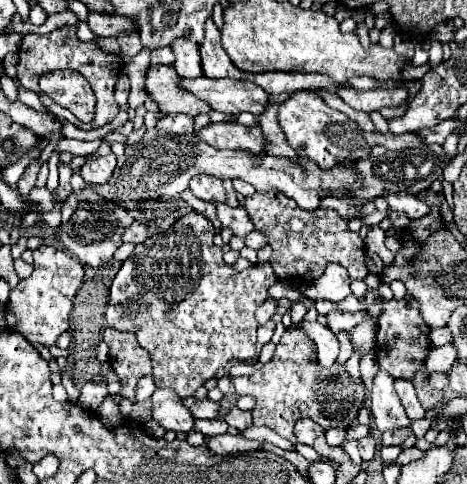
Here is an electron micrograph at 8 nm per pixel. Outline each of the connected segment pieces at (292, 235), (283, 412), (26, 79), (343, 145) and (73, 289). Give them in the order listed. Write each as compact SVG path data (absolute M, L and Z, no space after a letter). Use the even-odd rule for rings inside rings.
M277 190L259 194L259 198L247 198L245 208L255 228L267 236L269 246L273 248L271 266L279 278L291 276L311 282L319 278L325 266L331 262L345 266L349 276L355 280L365 280L365 276L369 274L365 266L365 244L361 236L357 232L351 232L347 220L343 220L335 210L319 208L315 212L307 212L295 206L295 200Z
M301 328L291 330L283 334L271 362L263 364L263 368L259 368L253 376L233 378L237 394L249 394L255 398L253 424L275 430L293 446L297 444L293 434L293 424L297 420L311 418L325 430L349 428L367 400L365 384L353 382L343 364L335 362L331 368L323 368L319 362L311 362L311 354L317 354L315 342Z
M63 26L63 28L57 28L57 30L49 32L49 34L45 34L45 36L29 33L21 40L19 64L17 64L17 78L19 78L19 82L27 90L37 92L41 102L50 113L71 122L77 128L81 128L81 130L101 128L107 122L111 122L115 118L115 114L119 112L119 106L115 104L115 98L113 98L115 82L117 82L119 72L121 72L121 58L117 54L103 52L95 42L81 42L77 38L77 26ZM63 68L75 70L75 72L83 74L89 80L89 84L91 84L91 88L95 92L95 98L97 98L97 110L95 110L93 122L89 122L89 124L79 122L69 110L59 106L59 104L53 102L51 98L39 90L39 76L43 76L43 74L47 74L51 70L63 70Z
M295 92L289 100L285 100L279 108L277 120L287 136L287 142L291 148L305 158L311 158L317 162L319 168L331 170L333 166L345 162L345 160L361 160L371 156L371 148L377 144L383 144L387 150L405 150L405 148L419 148L423 142L415 134L407 132L403 136L393 134L379 134L379 132L363 132L351 118L347 118L343 112L337 112L329 108L321 96L315 92Z
M49 244L33 250L33 258L33 274L11 290L5 318L9 330L23 334L33 344L43 344L49 348L63 332L69 330L69 314L73 310L73 298L83 282L83 266L67 252Z

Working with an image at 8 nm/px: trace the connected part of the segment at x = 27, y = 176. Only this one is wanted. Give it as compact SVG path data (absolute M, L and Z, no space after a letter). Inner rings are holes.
M33 160L18 182L17 188L23 197L27 197L29 192L33 190L35 180L37 180L37 174L39 174L39 164L37 164L37 160Z

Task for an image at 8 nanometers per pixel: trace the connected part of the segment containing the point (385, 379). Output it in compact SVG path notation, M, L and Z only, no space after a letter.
M379 370L379 374L373 380L371 388L371 414L373 414L373 426L379 432L395 430L395 428L409 428L411 420L407 418L403 404L395 392L393 378Z

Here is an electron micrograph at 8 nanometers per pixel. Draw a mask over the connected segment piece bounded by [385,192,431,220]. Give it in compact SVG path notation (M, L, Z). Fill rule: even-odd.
M405 192L403 196L387 194L385 200L389 202L389 206L393 210L405 212L411 220L419 220L419 218L423 218L423 216L427 216L431 212L431 208L427 208L427 202L423 202L417 194L409 194L409 192Z

